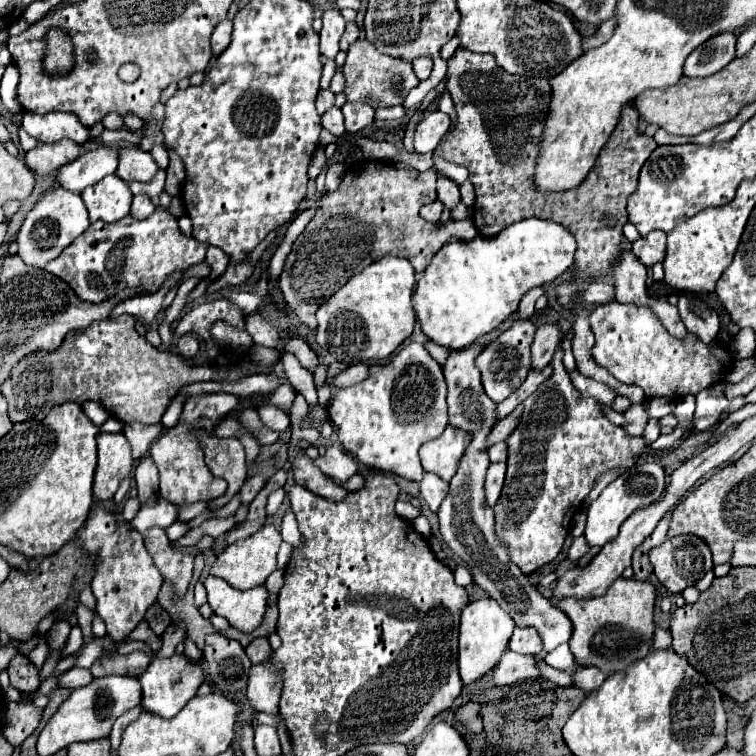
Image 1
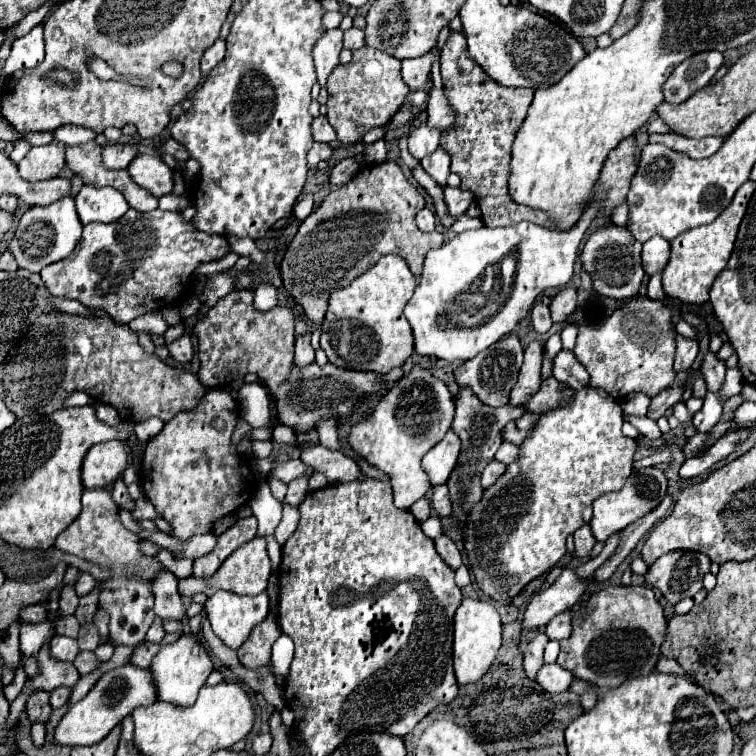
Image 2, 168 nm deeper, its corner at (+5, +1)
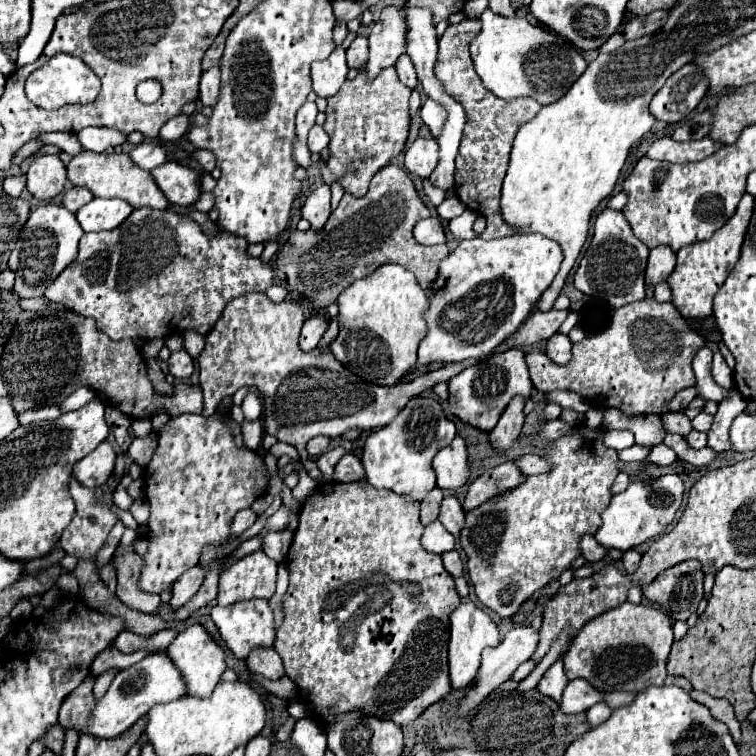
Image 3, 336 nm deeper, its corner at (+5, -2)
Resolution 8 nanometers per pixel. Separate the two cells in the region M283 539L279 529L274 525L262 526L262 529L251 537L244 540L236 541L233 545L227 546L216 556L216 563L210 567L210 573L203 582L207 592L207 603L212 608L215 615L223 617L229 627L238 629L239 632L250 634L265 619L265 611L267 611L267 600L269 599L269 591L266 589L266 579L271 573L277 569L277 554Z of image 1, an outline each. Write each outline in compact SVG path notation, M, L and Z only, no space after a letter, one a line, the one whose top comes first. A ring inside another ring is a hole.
M264 524L262 529L251 537L224 548L220 555L216 556L216 563L210 567L209 575L227 581L231 587L240 591L265 586L266 579L277 569L277 554L282 542L279 529L274 525Z
M208 576L203 582L207 603L215 615L223 617L229 627L250 634L265 619L269 591L266 586L240 591L227 581Z

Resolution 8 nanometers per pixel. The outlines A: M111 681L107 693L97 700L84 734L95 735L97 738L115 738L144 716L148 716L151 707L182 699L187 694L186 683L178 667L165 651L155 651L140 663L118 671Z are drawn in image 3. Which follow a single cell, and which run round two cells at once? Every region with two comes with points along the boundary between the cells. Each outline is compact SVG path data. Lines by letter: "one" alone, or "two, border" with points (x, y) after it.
A: one

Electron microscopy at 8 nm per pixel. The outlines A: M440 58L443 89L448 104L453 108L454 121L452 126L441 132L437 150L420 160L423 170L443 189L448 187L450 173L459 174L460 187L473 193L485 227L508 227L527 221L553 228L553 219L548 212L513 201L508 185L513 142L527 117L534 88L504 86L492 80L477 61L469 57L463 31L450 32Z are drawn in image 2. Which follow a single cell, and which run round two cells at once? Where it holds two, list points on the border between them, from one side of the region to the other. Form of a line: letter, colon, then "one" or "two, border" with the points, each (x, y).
A: two, border (439, 147), (442, 147), (448, 153), (450, 172)

